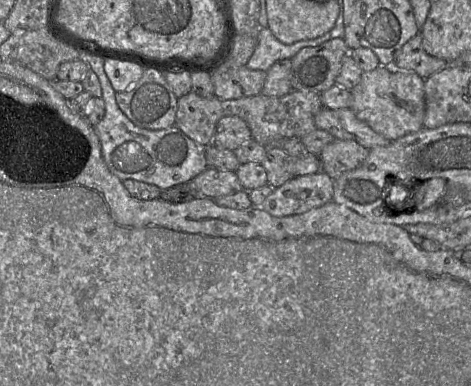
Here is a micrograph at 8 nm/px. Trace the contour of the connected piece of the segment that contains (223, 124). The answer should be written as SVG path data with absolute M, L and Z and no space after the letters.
M229 115L217 122L213 144L234 151L251 139L251 131L246 122L238 116Z

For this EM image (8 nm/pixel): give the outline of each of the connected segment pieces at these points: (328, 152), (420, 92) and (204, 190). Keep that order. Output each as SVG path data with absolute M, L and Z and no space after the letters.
M334 139L318 156L321 171L336 180L343 173L360 166L368 156L368 149L352 140Z
M379 65L376 69L363 72L359 83L350 90L350 109L356 117L365 122L374 132L380 134L389 142L423 128L422 123L425 114L424 80L416 73L404 72L392 66Z
M207 167L192 180L198 196L219 198L243 189L236 172Z

